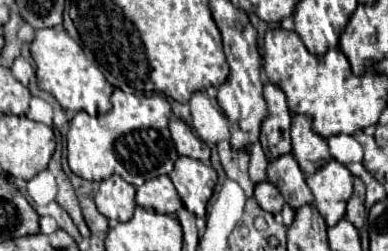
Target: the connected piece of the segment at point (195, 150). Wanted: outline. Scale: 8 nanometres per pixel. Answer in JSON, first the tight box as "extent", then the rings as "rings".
{"extent":[169,119,211,163],"rings":[[[171,119],[169,129],[171,129],[171,137],[173,137],[173,143],[175,143],[179,155],[187,155],[191,159],[209,163],[209,155],[211,155],[209,147],[189,129],[189,125],[185,125],[179,119]]]}

